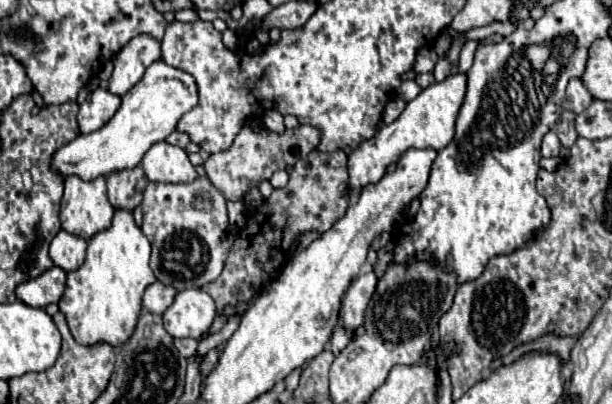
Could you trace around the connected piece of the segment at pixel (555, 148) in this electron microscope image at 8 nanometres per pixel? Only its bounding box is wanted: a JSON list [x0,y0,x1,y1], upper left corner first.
[542,131,560,157]

